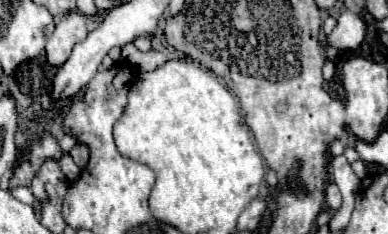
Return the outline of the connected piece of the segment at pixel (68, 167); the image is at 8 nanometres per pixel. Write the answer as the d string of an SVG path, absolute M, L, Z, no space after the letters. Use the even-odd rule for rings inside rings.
M63 155L60 159L60 167L66 178L76 180L80 174L80 168L75 164L72 157L69 155Z

